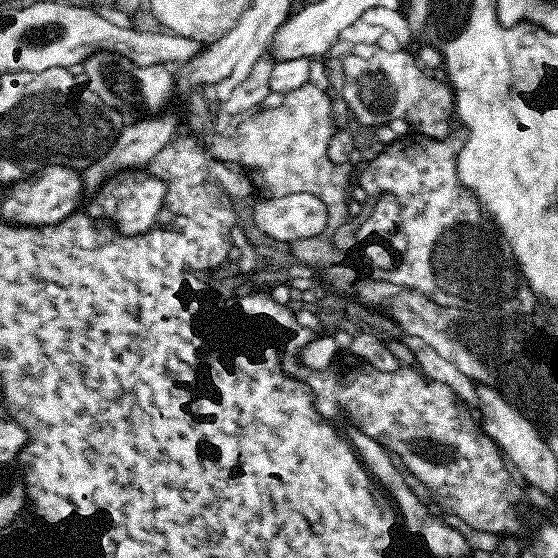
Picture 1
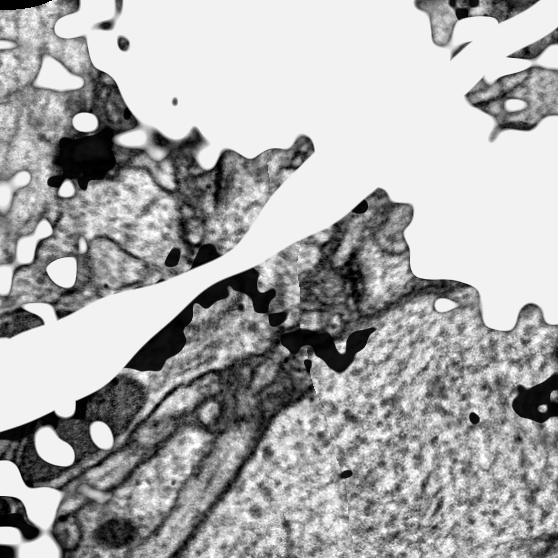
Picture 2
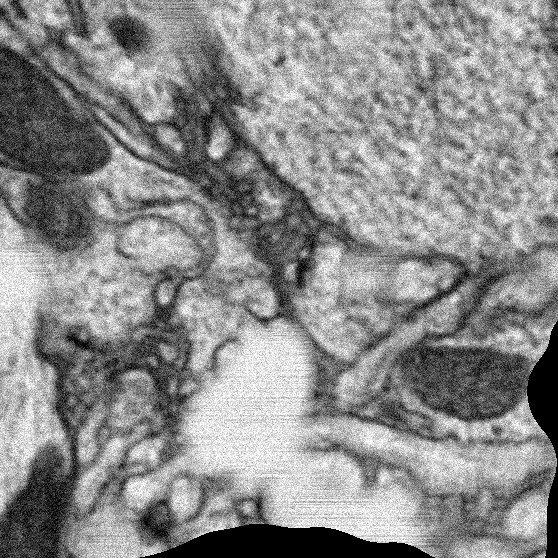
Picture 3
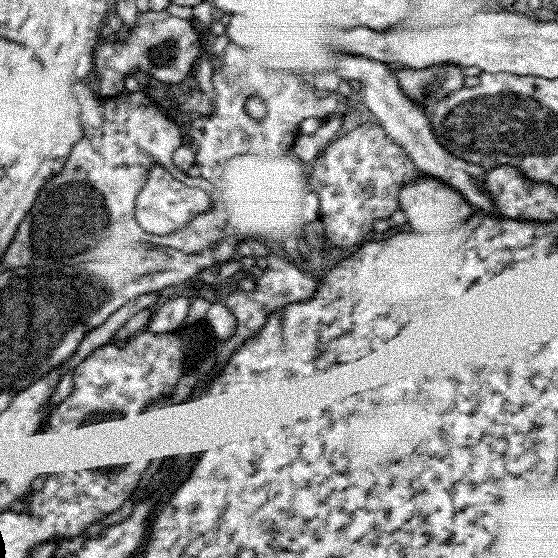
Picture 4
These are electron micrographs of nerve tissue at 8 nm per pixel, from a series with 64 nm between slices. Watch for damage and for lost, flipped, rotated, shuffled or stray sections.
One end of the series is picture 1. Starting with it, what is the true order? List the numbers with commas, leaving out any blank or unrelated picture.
1, 4, 3, 2

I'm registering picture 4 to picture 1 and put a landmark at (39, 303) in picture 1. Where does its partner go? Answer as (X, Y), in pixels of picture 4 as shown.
(534, 357)

